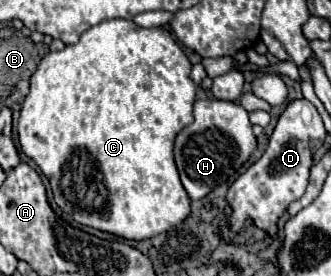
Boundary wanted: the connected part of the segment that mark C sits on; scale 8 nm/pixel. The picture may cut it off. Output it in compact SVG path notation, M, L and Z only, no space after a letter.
M107 19L101 21L99 25L87 29L81 39L73 45L67 45L63 51L49 51L41 63L37 65L35 73L31 75L31 87L29 93L21 105L21 117L17 123L17 133L19 133L19 143L21 149L27 157L31 157L39 169L43 171L43 175L49 179L53 195L55 195L55 203L71 215L77 223L81 225L89 225L95 227L99 231L107 231L125 239L149 239L157 233L163 233L175 225L179 225L187 215L189 215L189 197L185 195L185 189L179 181L179 173L173 161L173 139L175 135L193 121L191 115L191 107L195 103L195 89L197 85L191 79L191 61L187 59L187 55L183 53L183 49L179 47L179 43L173 39L173 35L163 29L163 27L139 27L129 21L129 19Z

